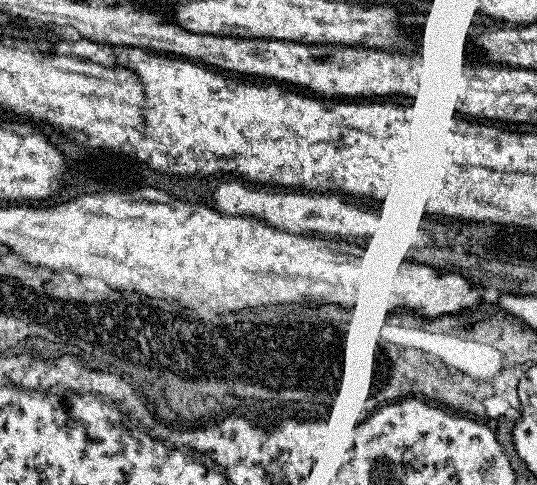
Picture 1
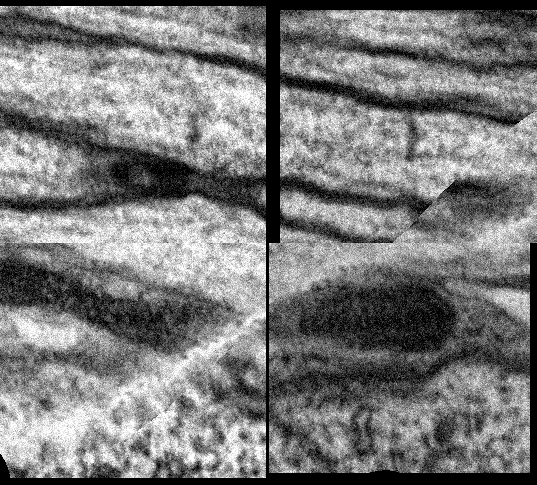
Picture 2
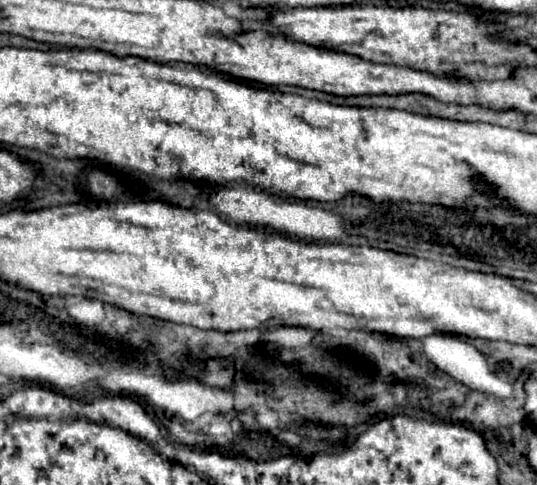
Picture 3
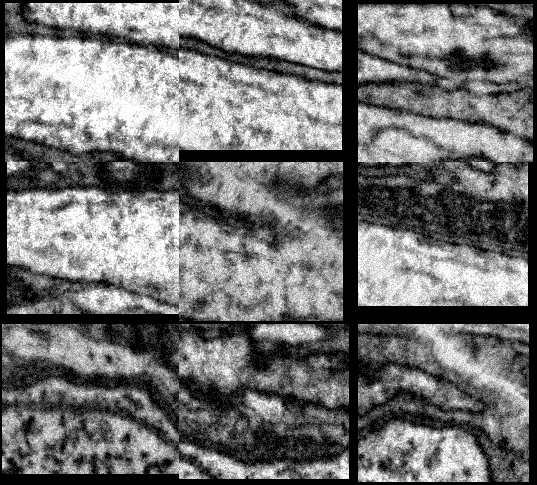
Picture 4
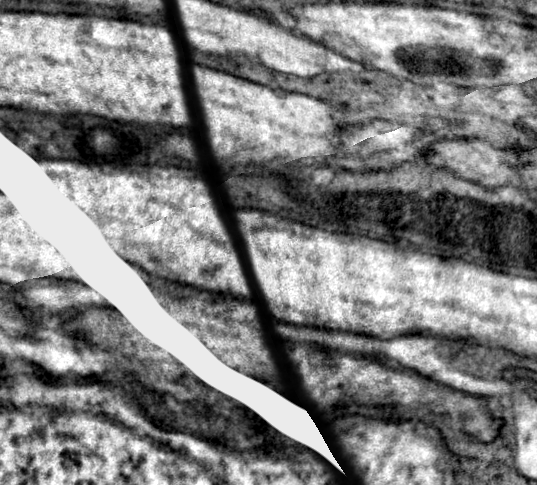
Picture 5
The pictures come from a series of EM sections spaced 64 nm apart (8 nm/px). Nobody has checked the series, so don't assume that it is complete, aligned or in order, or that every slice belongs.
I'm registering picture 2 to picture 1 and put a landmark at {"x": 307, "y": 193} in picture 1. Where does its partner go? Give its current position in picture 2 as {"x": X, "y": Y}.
{"x": 378, "y": 204}

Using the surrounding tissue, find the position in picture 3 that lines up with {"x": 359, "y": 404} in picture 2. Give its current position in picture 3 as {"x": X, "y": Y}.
{"x": 291, "y": 455}

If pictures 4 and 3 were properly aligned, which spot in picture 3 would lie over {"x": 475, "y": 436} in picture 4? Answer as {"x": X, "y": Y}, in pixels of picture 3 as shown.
{"x": 473, "y": 437}

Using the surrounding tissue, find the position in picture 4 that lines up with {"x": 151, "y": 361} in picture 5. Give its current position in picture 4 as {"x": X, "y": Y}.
{"x": 177, "y": 364}

